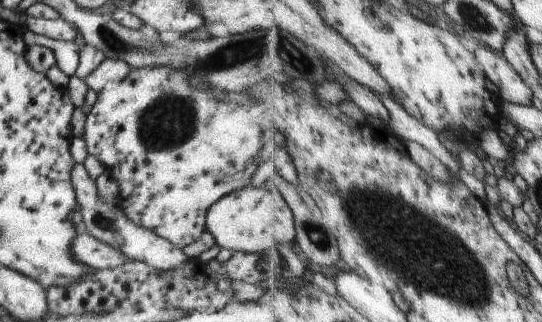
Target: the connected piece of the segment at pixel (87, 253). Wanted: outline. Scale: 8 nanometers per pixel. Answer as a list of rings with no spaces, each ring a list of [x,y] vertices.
[[[78,230],[71,243],[71,254],[80,263],[87,265],[92,270],[114,269],[130,261],[118,248],[107,246],[103,241],[88,235],[85,231]]]

